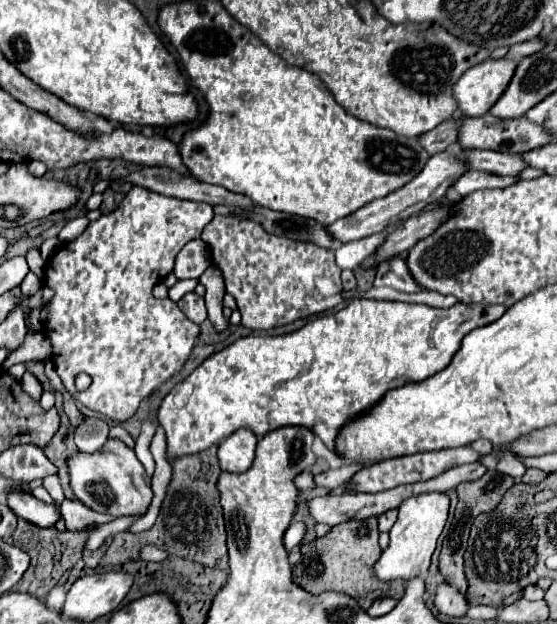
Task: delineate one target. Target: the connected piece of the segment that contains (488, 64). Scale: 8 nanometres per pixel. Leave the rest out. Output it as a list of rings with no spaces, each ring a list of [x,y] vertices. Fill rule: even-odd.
[[[486,58],[484,62],[466,70],[454,84],[454,100],[458,110],[464,116],[486,114],[506,90],[510,78],[514,76],[516,64],[518,62],[506,58]]]

